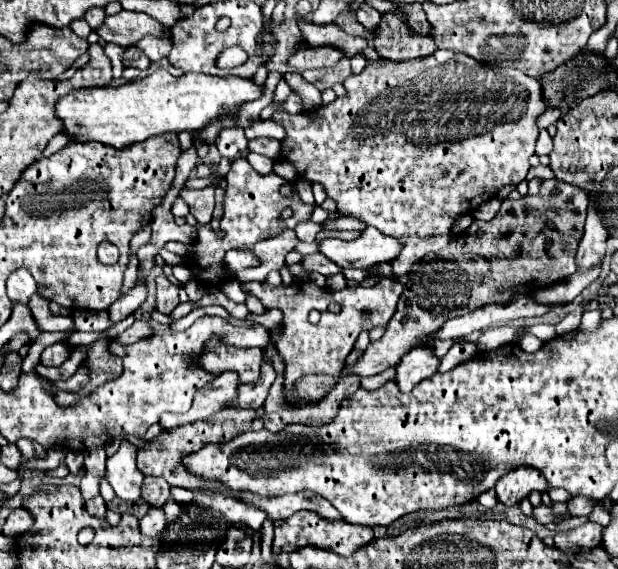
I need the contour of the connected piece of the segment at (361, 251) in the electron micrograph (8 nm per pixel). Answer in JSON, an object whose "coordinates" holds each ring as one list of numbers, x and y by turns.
{"coordinates":[[368,226,356,240,346,242,338,238,326,238,318,244,322,254,342,268,368,268,380,262,390,262,400,254,400,242,380,234,372,226]]}

